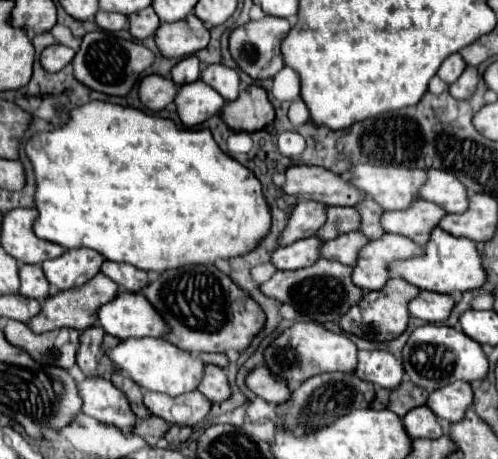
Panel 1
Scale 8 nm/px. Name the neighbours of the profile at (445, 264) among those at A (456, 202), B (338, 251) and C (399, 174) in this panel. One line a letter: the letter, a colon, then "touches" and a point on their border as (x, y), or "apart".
A: apart
B: apart
C: apart

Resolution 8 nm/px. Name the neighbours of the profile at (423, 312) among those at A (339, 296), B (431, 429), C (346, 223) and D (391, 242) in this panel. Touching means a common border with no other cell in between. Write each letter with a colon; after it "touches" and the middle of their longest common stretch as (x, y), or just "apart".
A: apart
B: apart
C: apart
D: apart

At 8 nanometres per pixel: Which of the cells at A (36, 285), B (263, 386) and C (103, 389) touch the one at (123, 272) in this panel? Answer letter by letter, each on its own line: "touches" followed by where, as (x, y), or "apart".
A: apart
B: apart
C: apart

